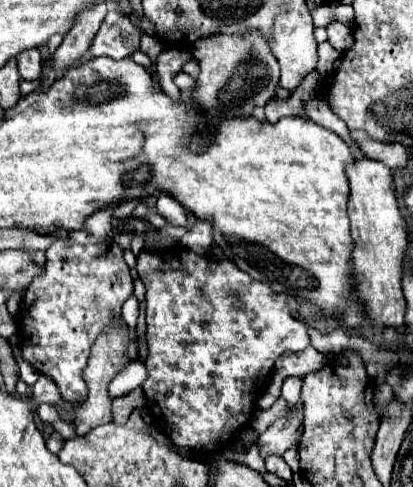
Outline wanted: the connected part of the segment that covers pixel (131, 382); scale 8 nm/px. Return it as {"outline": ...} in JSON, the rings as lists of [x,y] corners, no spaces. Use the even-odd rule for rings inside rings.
{"outline":[[[130,364],[126,366],[126,370],[122,370],[112,382],[110,382],[110,396],[116,398],[116,396],[126,396],[128,392],[132,392],[134,388],[142,386],[142,382],[148,378],[148,372],[146,372],[146,366],[138,364]]]}

